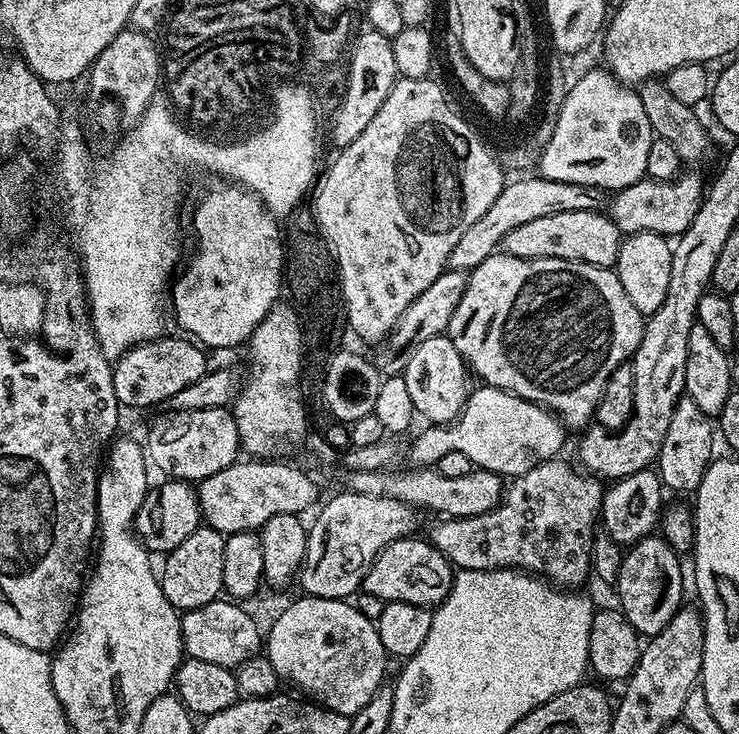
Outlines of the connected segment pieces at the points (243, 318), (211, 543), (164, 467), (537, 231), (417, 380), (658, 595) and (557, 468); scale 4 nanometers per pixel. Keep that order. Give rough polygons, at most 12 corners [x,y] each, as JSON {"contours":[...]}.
{"contours":[[[220,184],[170,288],[181,333],[241,347],[286,280],[277,217]],[[201,526],[163,557],[181,613],[221,599],[225,533]],[[228,408],[172,412],[146,456],[173,480],[199,482],[241,455]],[[603,211],[534,218],[502,248],[612,268],[622,233]],[[446,334],[402,375],[417,413],[451,424],[466,399],[464,359]],[[660,534],[623,553],[614,591],[641,637],[685,603],[676,549]],[[564,458],[486,514],[437,519],[460,570],[527,570],[564,590],[593,571],[606,488]]]}

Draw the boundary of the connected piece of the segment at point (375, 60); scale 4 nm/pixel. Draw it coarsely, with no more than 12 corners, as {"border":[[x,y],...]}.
{"border":[[353,39],[348,89],[330,121],[350,146],[397,79],[391,39]]}

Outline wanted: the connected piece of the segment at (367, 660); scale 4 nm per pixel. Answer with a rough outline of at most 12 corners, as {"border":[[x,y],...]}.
{"border":[[307,594],[266,632],[281,681],[351,716],[385,683],[375,623]]}

